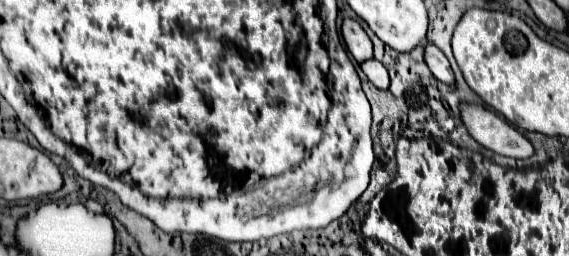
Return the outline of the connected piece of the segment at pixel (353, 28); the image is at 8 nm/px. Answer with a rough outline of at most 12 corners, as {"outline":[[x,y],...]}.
{"outline":[[343,18],[341,34],[351,56],[361,64],[373,54],[365,30]]}

